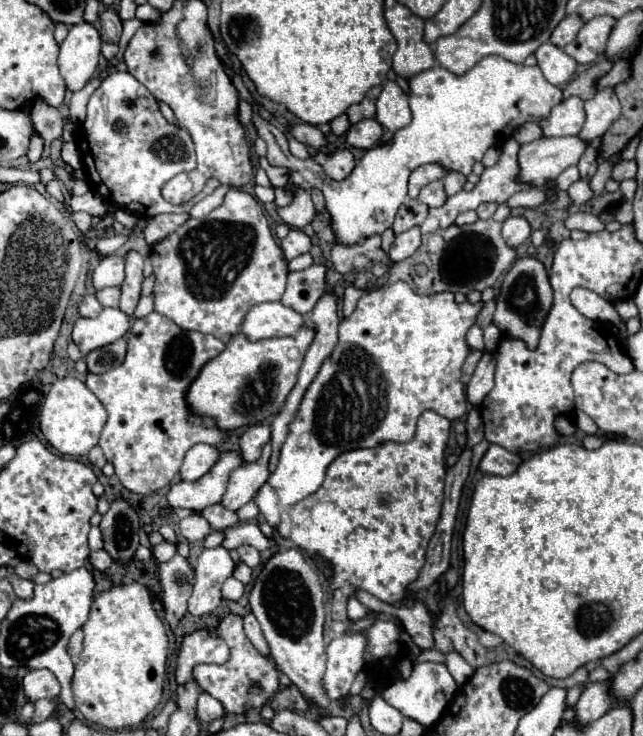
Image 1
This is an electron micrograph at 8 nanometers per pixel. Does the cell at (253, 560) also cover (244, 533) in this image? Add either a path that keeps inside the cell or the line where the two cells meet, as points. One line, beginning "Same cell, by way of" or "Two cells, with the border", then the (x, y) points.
Two cells, with the border (237, 550), (241, 546), (249, 545), (253, 546), (253, 548), (256, 548), (260, 551)

